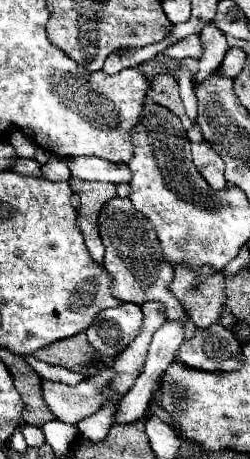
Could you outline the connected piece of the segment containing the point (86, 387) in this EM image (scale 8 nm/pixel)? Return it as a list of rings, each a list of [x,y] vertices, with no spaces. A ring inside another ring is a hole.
[[[145,302],[145,304],[141,304],[141,312],[143,312],[145,318],[143,318],[143,324],[141,324],[141,328],[139,328],[139,336],[135,336],[133,342],[127,346],[127,350],[123,350],[123,352],[115,358],[113,368],[101,370],[95,378],[83,380],[83,382],[77,384],[75,388],[65,386],[65,384],[59,384],[59,382],[43,380],[45,402],[47,402],[47,406],[51,408],[51,412],[55,414],[57,420],[75,426],[75,424],[81,422],[83,418],[95,414],[95,410],[99,410],[107,398],[113,398],[113,396],[117,396],[117,394],[123,396],[123,394],[133,386],[135,376],[141,372],[141,368],[143,368],[143,364],[145,364],[147,346],[149,346],[149,342],[151,342],[153,332],[167,320],[167,312],[165,312],[165,306],[163,306],[161,302]]]

